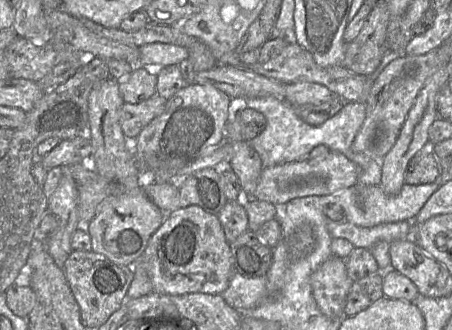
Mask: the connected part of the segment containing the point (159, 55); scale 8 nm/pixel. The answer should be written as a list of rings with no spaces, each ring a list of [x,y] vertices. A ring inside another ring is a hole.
[[[164,42],[144,44],[139,47],[139,51],[140,65],[156,69],[169,65],[180,65],[189,57],[185,47]]]

